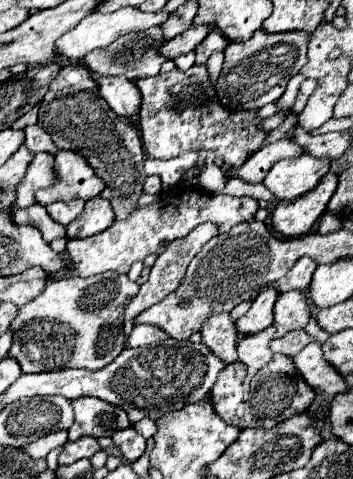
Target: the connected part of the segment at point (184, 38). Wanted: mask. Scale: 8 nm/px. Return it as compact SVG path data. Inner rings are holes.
M194 25L190 29L186 29L184 33L180 33L178 37L166 41L166 45L162 45L162 53L166 53L166 57L172 59L176 55L194 51L208 33L210 33L210 27L208 25Z

